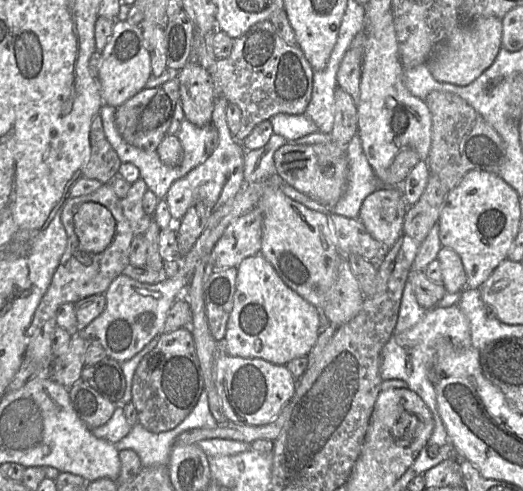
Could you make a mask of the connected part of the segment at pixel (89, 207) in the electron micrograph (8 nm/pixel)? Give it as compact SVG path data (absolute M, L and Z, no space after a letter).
M110 182L102 184L96 191L89 194L79 197L69 196L62 208L61 221L67 233L67 245L51 283L33 315L28 328L28 342L23 357L35 362L39 366L39 370L43 372L49 370L55 358L52 343L59 306L65 302L76 303L87 296L105 293L111 282L130 264L129 249L135 236L129 221L124 216L121 199L114 192Z

